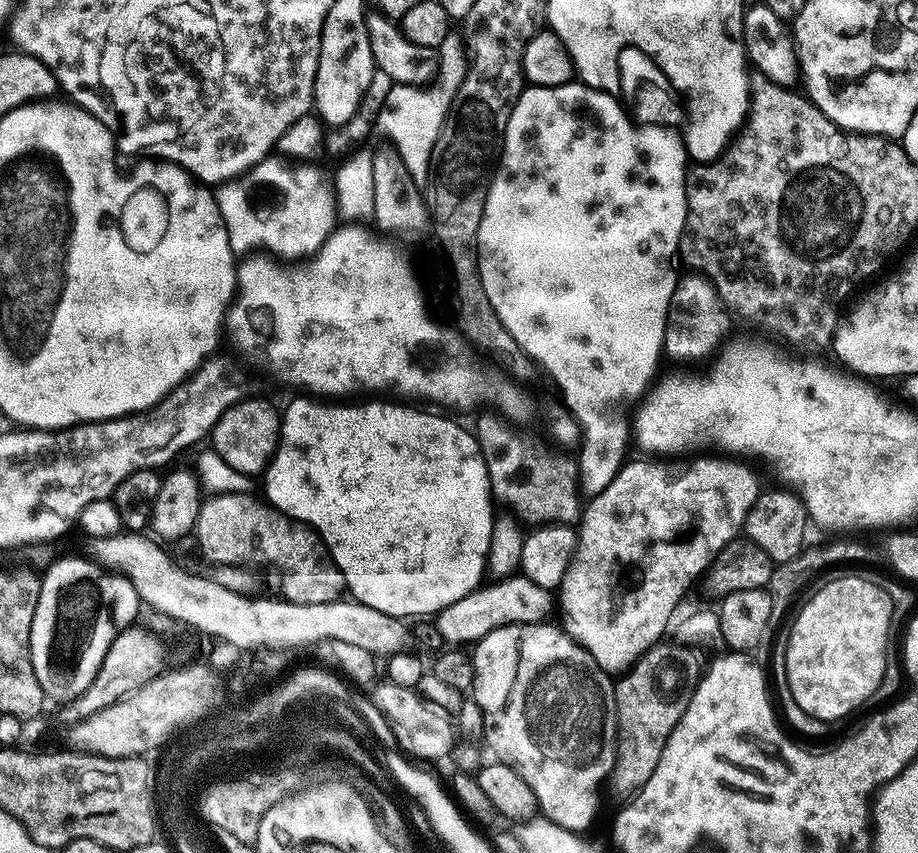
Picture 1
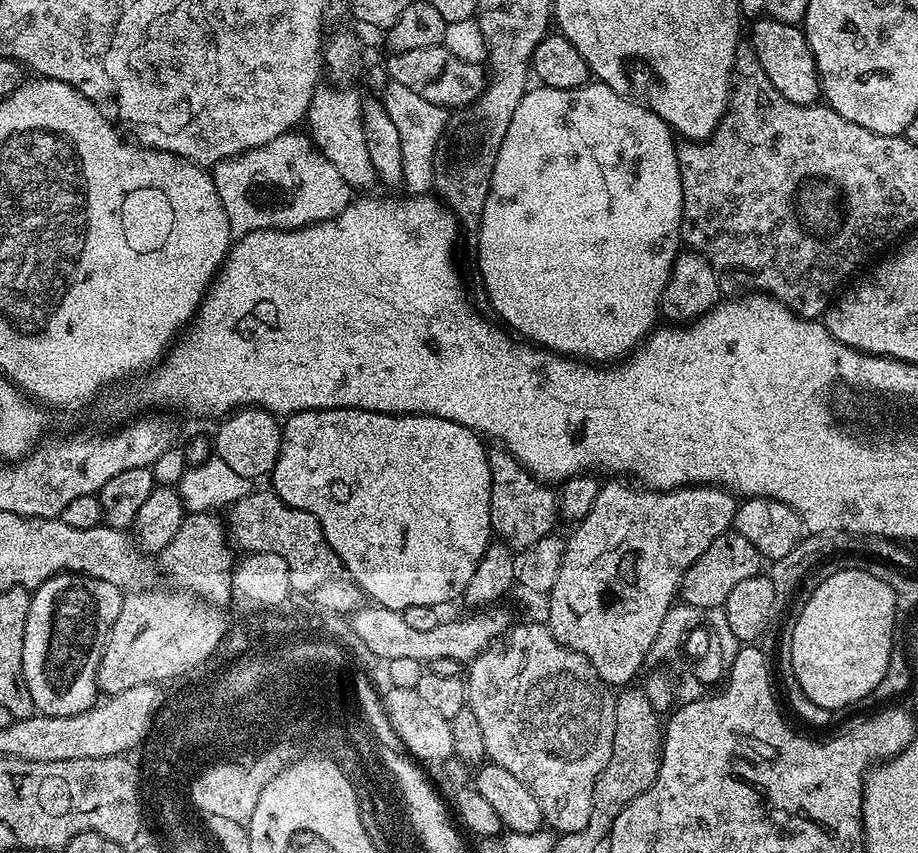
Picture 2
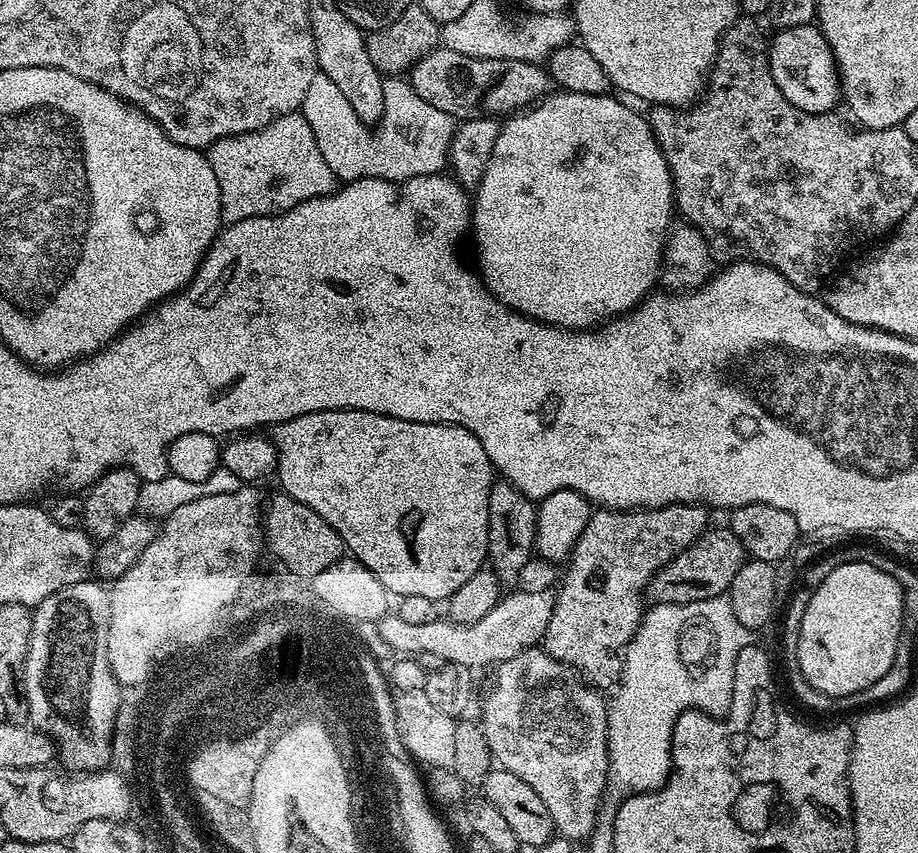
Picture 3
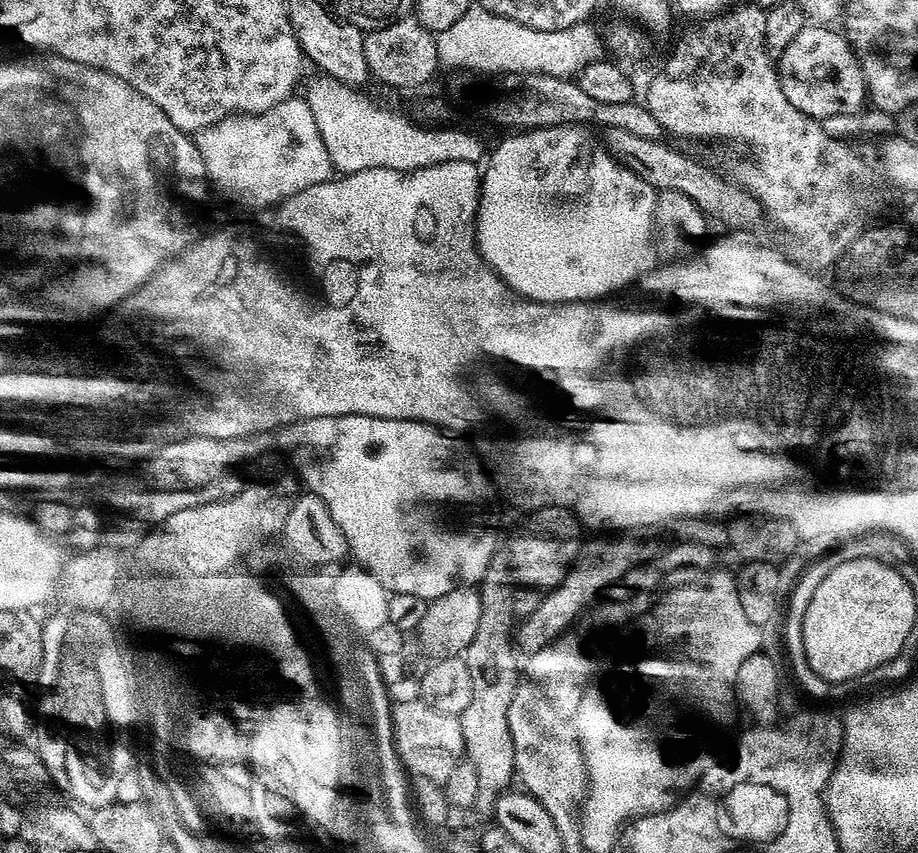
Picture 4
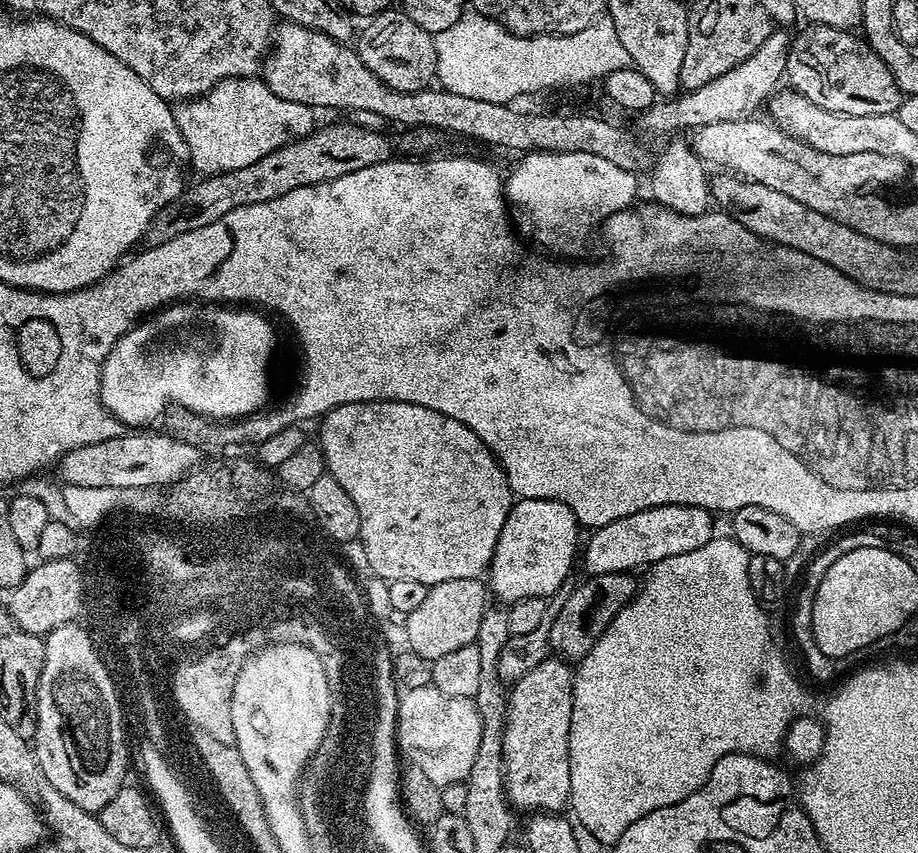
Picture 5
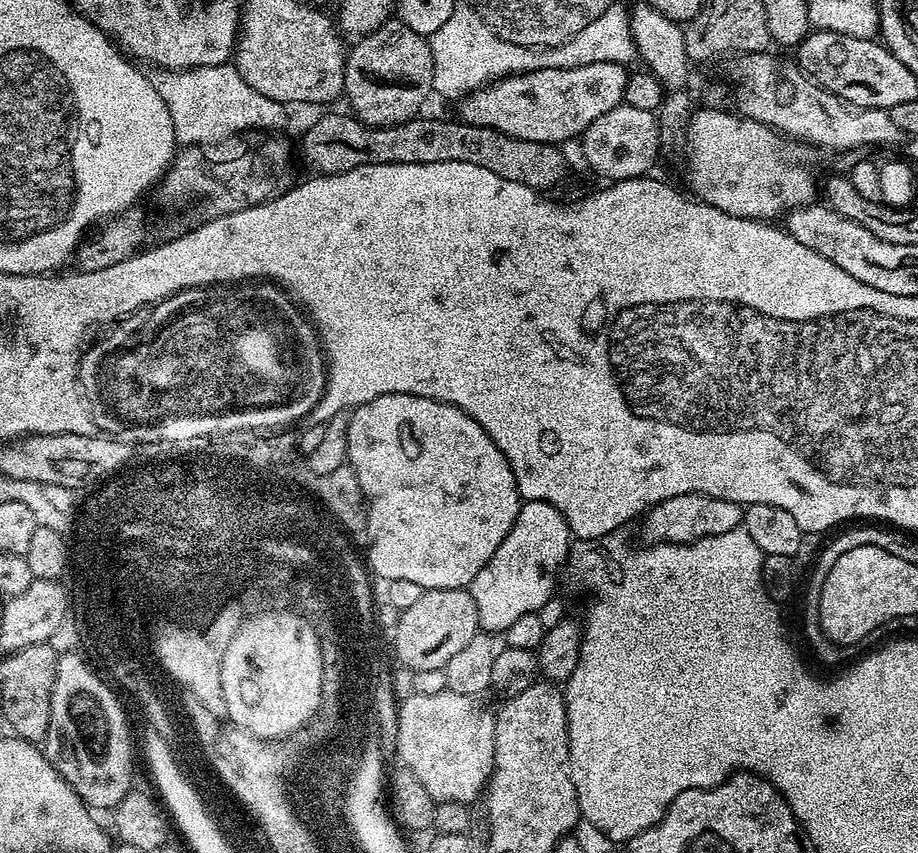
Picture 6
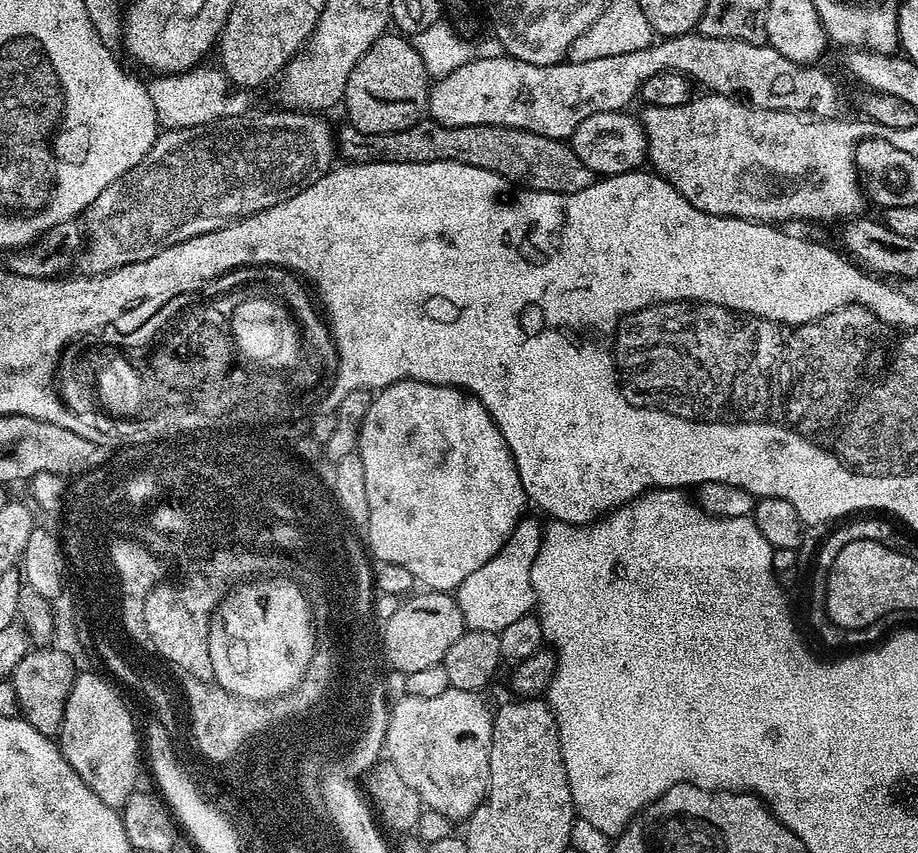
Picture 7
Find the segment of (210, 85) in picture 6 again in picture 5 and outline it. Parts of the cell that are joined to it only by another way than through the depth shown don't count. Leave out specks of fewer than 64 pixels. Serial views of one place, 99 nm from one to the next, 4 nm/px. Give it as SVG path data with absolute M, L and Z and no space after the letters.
M260 78L219 80L203 96L177 103L176 125L188 147L190 164L200 174L229 172L258 162L275 148L313 131L313 109L278 98Z

